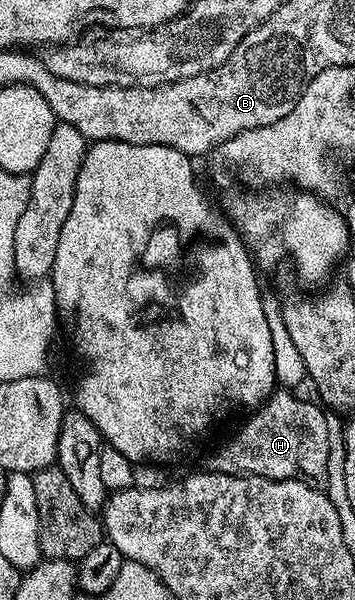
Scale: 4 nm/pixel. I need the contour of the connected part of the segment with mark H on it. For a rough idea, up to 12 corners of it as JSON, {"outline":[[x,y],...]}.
{"outline":[[276,390],[217,450],[231,476],[326,480],[329,417]]}

